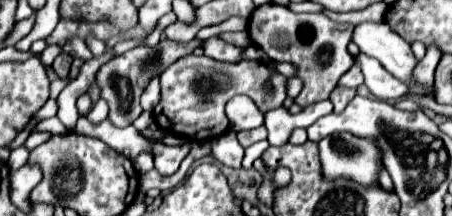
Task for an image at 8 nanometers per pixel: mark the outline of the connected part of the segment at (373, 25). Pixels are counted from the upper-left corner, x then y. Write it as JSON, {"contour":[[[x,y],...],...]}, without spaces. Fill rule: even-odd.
{"contour":[[[363,22],[353,30],[353,38],[359,46],[359,52],[381,62],[381,66],[391,72],[395,78],[409,84],[409,92],[423,96],[423,90],[411,82],[411,70],[415,68],[415,56],[411,46],[403,42],[385,22]]]}

